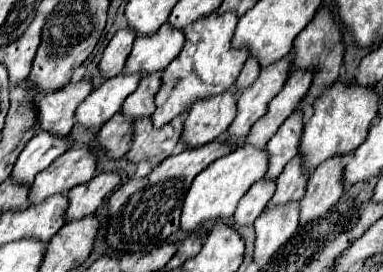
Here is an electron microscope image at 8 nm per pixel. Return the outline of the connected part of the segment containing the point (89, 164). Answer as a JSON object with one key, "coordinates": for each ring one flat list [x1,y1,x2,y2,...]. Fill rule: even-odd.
{"coordinates":[[86,146,70,148,64,152,48,170,42,170,30,186,28,200,30,204,44,202,54,194,66,194,78,184,88,182,96,176,96,158,88,152]]}

